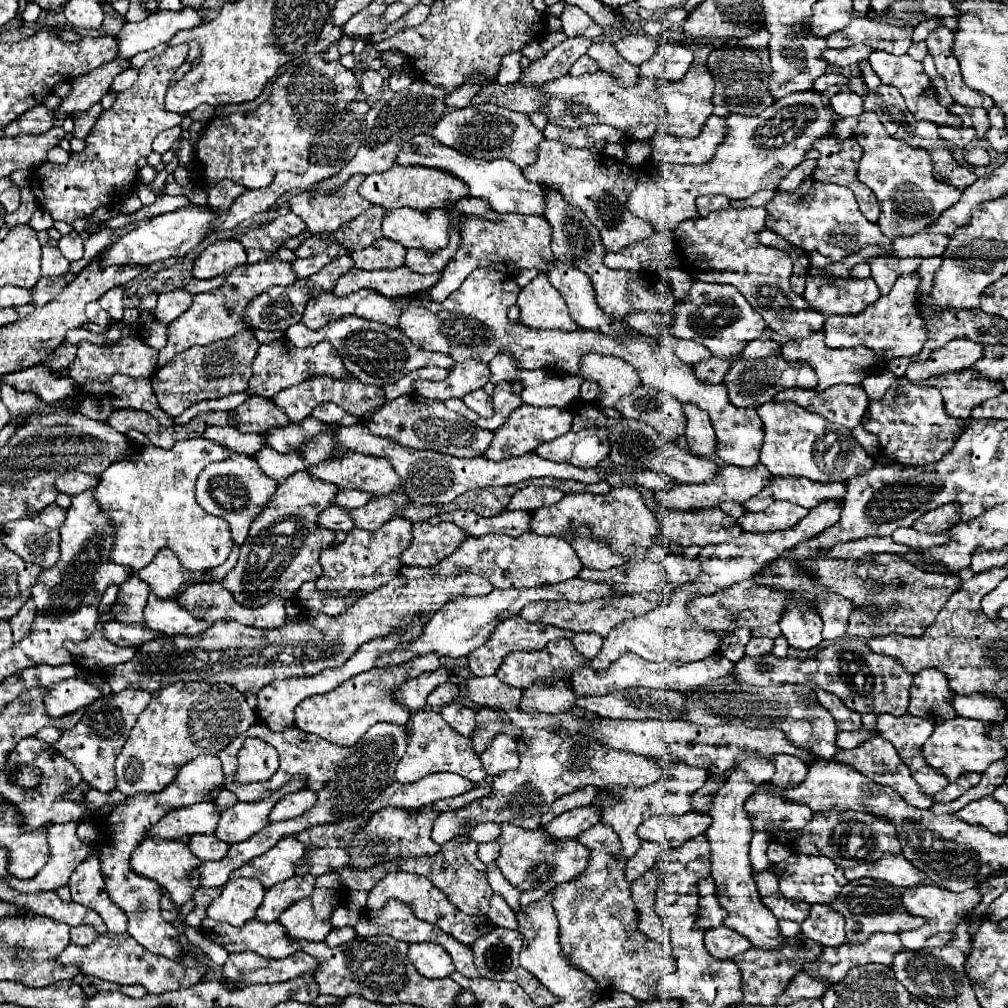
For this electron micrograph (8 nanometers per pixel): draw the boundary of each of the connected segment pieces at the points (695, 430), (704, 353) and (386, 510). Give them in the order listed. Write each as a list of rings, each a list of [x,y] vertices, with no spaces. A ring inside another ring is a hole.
[[[685,403],[685,415],[687,415],[685,439],[689,443],[689,451],[699,457],[715,455],[717,439],[715,439],[715,431],[713,431],[713,425],[707,413],[695,405]]]
[[[669,337],[671,343],[673,343],[673,351],[675,355],[683,361],[683,363],[689,363],[689,365],[695,365],[699,363],[703,357],[709,357],[711,351],[699,343],[699,341],[689,341],[689,339],[679,339],[679,337]]]
[[[383,495],[373,501],[369,501],[365,507],[351,509],[351,517],[355,517],[355,527],[359,529],[379,529],[385,521],[397,515],[397,509],[405,507],[409,503],[407,495]]]

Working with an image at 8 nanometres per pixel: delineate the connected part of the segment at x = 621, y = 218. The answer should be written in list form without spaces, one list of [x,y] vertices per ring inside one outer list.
[[[543,139],[539,145],[537,161],[525,167],[523,175],[543,187],[557,189],[563,199],[569,201],[569,205],[581,209],[591,225],[599,229],[601,241],[607,251],[619,251],[631,243],[643,241],[653,233],[651,223],[641,221],[627,209],[627,197],[635,187],[637,169],[629,167],[623,161],[615,161],[591,149],[575,149],[561,141]]]

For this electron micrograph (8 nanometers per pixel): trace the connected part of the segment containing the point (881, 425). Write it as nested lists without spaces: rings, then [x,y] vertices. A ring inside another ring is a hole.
[[[895,377],[881,399],[869,401],[861,423],[869,433],[879,437],[881,451],[901,465],[925,465],[939,461],[939,457],[951,449],[955,433],[959,433],[959,421],[945,413],[939,389],[923,383],[911,383],[907,377]]]

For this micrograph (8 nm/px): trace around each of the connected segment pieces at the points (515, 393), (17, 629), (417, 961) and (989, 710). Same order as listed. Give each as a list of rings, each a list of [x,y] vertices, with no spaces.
[[[501,381],[495,385],[493,391],[493,411],[495,415],[491,419],[477,419],[477,427],[487,429],[487,431],[495,431],[499,427],[505,425],[505,421],[509,419],[511,411],[515,411],[517,407],[523,405],[519,393],[523,387],[519,387],[519,383],[509,383],[509,381]]]
[[[29,599],[27,605],[23,605],[23,609],[19,609],[19,613],[15,617],[11,617],[11,629],[13,629],[13,637],[15,641],[21,641],[27,633],[29,633],[29,625],[33,621],[35,615],[35,603]]]
[[[413,943],[409,945],[409,959],[415,969],[429,979],[447,977],[455,971],[449,953],[439,943]]]
[[[955,695],[955,709],[961,717],[979,719],[985,723],[1007,719],[1007,709],[1003,709],[999,701],[991,701],[991,697],[957,697]]]

